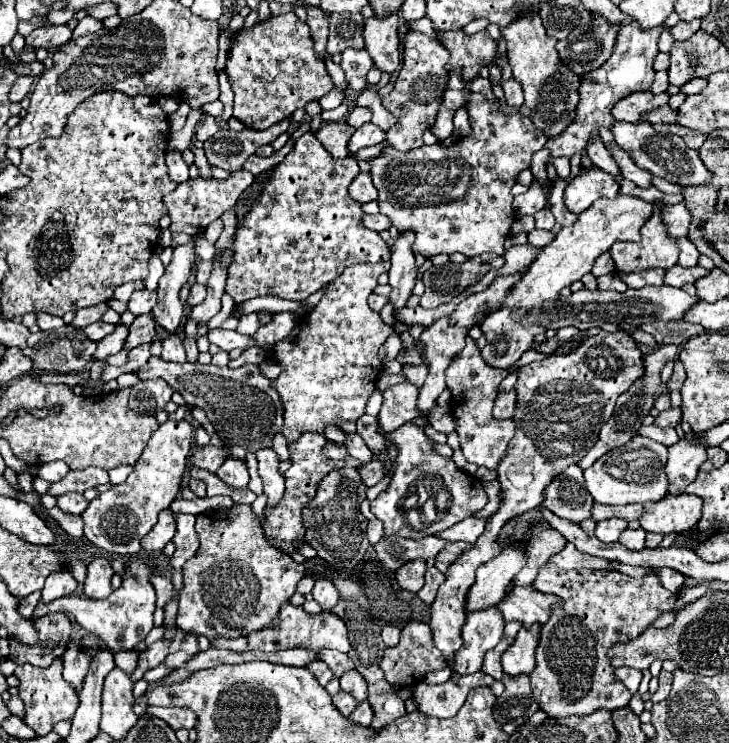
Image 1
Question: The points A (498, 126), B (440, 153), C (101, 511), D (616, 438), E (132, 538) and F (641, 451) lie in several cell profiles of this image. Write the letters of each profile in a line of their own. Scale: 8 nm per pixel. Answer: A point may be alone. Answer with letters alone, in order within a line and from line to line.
A B
C E
D
F

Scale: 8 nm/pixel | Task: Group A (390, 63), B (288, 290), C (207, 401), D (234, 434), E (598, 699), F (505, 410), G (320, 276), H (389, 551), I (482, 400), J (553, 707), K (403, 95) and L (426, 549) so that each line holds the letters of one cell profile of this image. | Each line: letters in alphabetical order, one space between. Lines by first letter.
A
B G
C D
E J
F
H L
I
K

